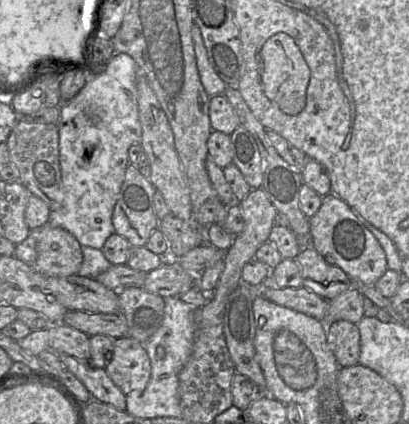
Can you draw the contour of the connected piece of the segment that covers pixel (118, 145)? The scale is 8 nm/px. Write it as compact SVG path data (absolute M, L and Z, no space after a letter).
M124 53L115 54L103 68L88 75L86 84L71 101L62 103L59 107L60 117L56 126L59 135L59 166L64 199L60 209L50 211L46 225L65 229L80 243L83 261L77 274L83 277L95 279L112 265L101 249L106 239L115 233L112 213L129 165L129 147L141 143L142 128L136 88L139 74L138 65L131 56Z

